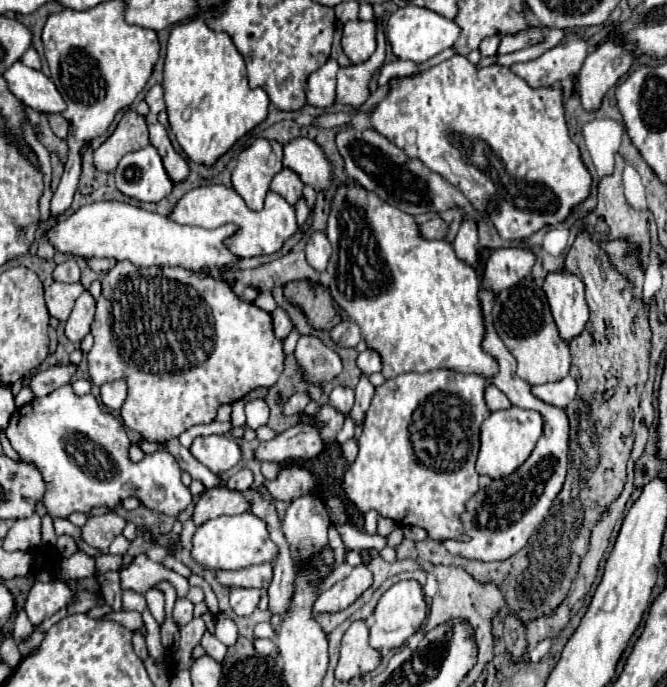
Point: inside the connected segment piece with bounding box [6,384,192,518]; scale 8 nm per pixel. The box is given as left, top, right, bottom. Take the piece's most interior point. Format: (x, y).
(81, 451)

